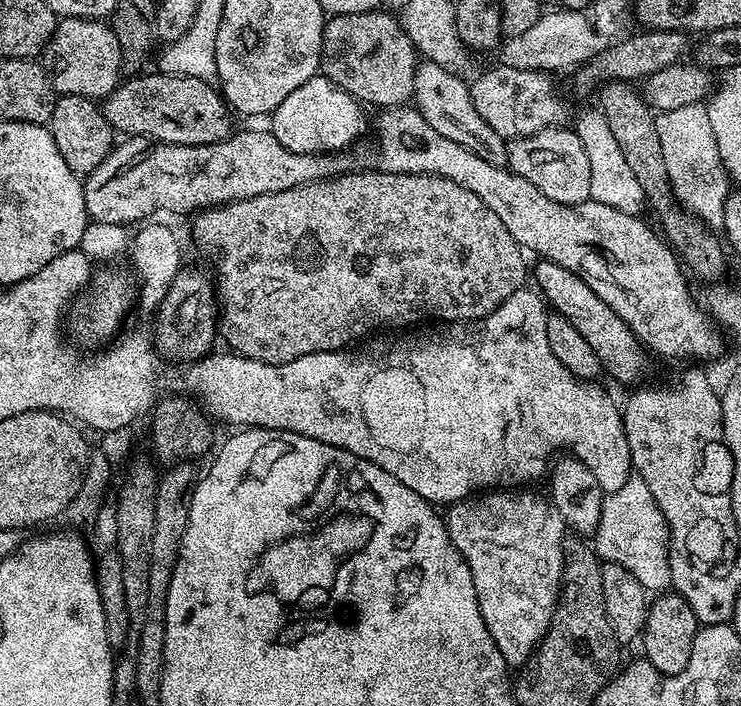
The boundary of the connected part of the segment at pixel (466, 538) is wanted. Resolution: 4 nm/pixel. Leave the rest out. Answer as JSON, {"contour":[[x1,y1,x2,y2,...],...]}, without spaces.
{"contour":[[488,490,456,501,446,512,450,542,454,542,466,566,470,566,470,578,474,578,474,594,478,594,482,622,486,622,494,646,498,646,509,666,524,666,533,659,541,640,554,623,564,583,564,519,547,495,528,491,532,490]]}

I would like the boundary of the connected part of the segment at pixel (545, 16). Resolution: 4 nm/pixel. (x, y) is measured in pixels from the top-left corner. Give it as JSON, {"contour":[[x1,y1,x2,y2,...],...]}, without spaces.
{"contour":[[558,8,552,12,545,11,534,24,530,26,523,34,509,37,499,49,499,63,506,68,518,70,534,70,535,72,555,72,554,70,564,70,566,68,579,67,583,63,587,63,598,53,602,53,610,46,610,40,604,35,596,31,593,21,579,9]]}

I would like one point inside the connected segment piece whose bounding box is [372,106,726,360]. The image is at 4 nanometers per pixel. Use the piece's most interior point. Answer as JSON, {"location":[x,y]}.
{"location":[637,274]}

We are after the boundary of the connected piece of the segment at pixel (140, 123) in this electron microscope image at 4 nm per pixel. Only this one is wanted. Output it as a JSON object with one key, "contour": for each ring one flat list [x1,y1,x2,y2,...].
{"contour":[[155,74,156,76,136,76,133,80,125,79,115,88,109,96,103,97,102,107,104,110,104,117,106,122,110,122,110,126,117,132,125,132,123,135,128,138,145,138,149,136,152,142,159,142,162,144,181,144,182,146,202,146,210,142,218,142,224,140,234,132,232,126,233,113,230,111,223,95,209,81,202,78,190,78,189,76,169,76,167,74]]}

